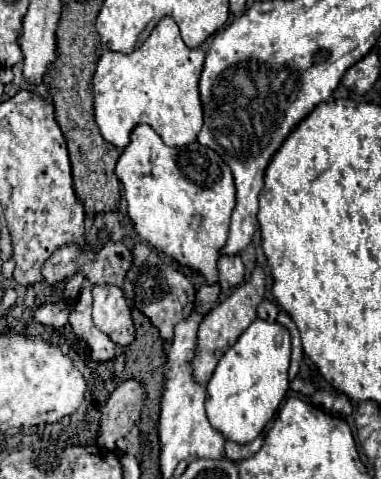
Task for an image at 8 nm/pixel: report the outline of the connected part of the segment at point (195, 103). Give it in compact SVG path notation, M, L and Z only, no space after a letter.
M163 18L135 52L105 52L93 76L95 120L103 138L117 148L125 148L133 128L149 124L167 146L183 148L195 142L203 128L203 106L199 96L203 60L205 52L201 48L187 48L181 40L179 26L171 18Z

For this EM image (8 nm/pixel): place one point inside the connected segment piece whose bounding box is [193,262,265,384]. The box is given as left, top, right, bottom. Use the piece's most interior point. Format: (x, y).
(227, 321)

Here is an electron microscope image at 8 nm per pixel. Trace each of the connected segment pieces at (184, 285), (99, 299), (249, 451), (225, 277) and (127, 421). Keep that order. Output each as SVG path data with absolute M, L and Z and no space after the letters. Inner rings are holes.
M137 244L133 248L133 266L125 276L123 292L131 296L133 304L151 320L153 326L157 326L163 340L173 338L173 326L181 318L187 318L195 304L195 286L187 280L187 276L145 244Z
M93 286L93 322L115 344L127 346L133 342L135 328L131 310L117 286Z
M260 435L259 438L255 438L253 442L249 442L249 444L237 444L237 442L227 440L227 442L225 442L225 454L227 454L229 460L241 462L241 460L257 454L259 448L261 448L261 444L263 444L263 440L264 437L262 435Z
M221 256L217 268L219 268L219 286L223 292L229 292L235 286L239 286L239 282L243 282L245 266L239 256Z
M131 378L119 384L109 396L107 404L101 408L103 418L99 426L97 444L113 452L115 442L123 438L133 428L133 424L139 420L143 400L145 400L143 388L137 380Z

